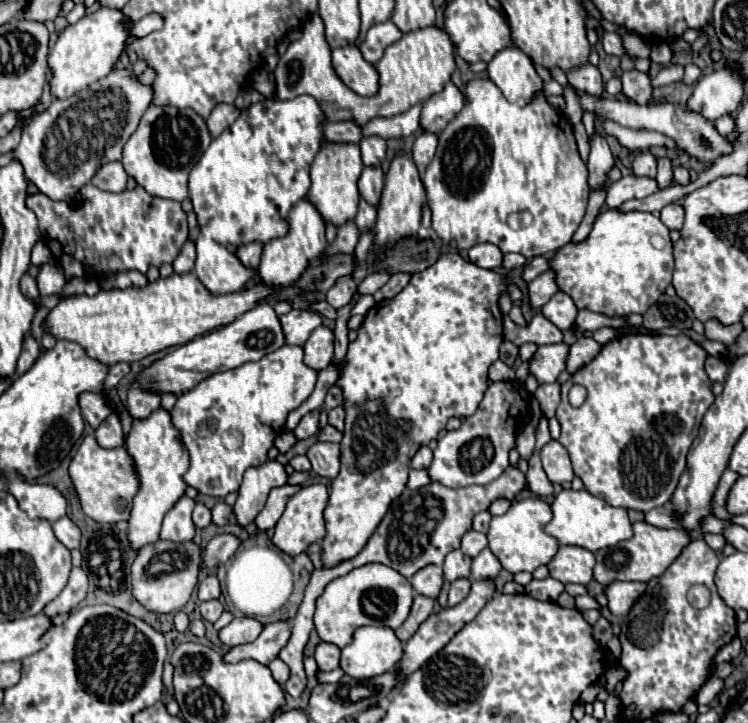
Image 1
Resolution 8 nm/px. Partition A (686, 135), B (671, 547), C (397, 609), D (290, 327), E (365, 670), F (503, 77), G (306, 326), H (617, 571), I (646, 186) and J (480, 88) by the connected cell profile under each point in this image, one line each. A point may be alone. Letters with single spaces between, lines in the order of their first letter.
A
B H
C
D G
E
F
I
J

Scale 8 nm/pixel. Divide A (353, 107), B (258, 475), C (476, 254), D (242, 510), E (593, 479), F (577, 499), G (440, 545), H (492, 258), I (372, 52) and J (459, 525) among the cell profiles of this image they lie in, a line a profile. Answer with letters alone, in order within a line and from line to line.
A
B D
C H
E
F
G J
I

